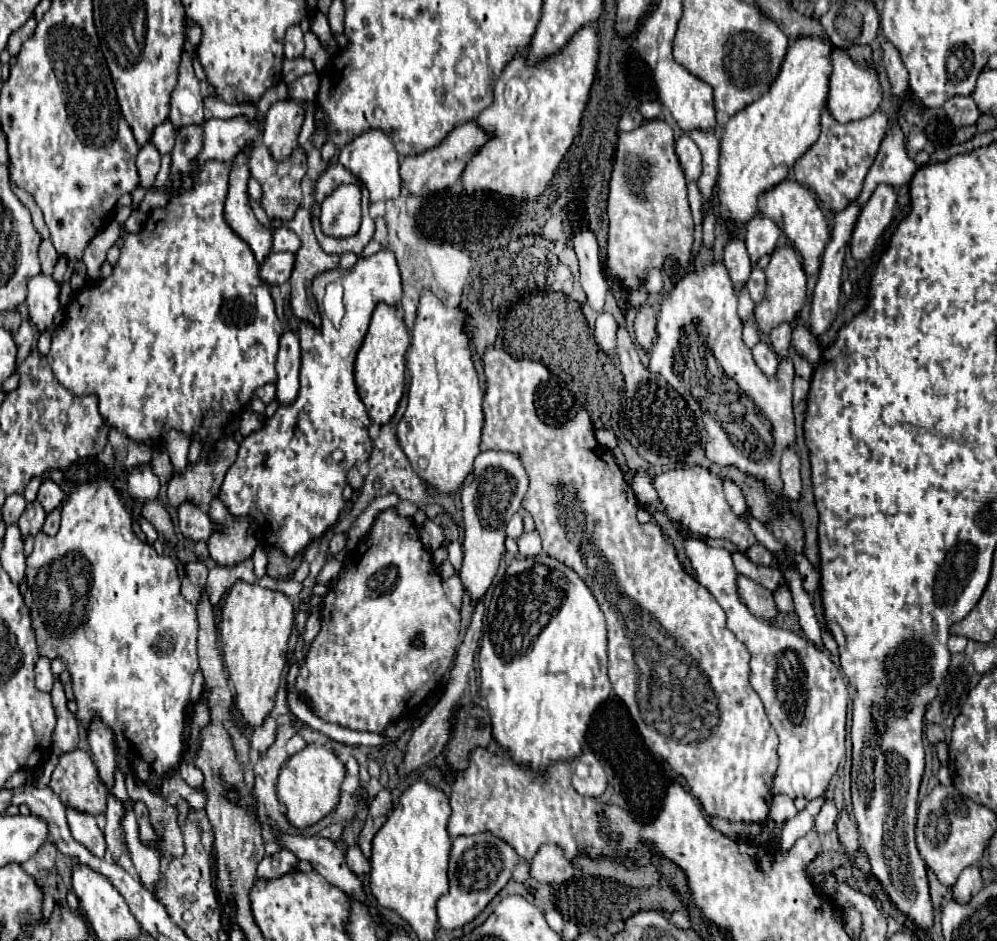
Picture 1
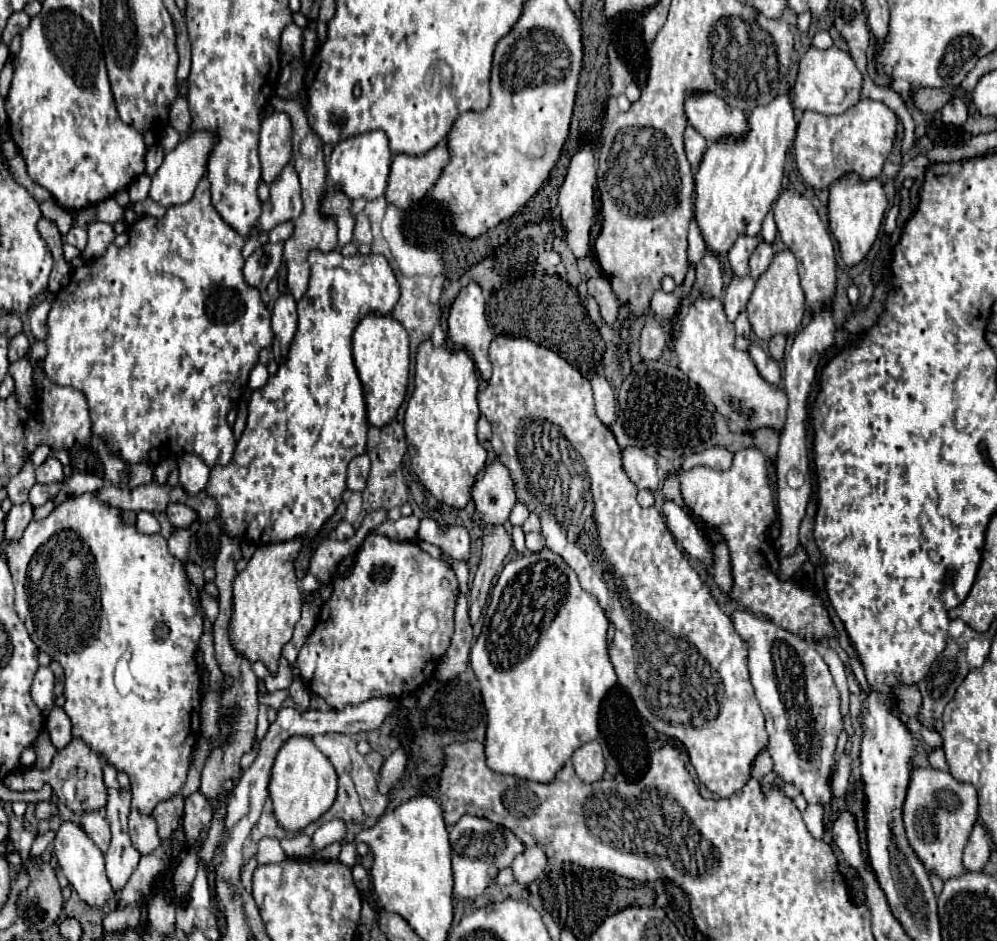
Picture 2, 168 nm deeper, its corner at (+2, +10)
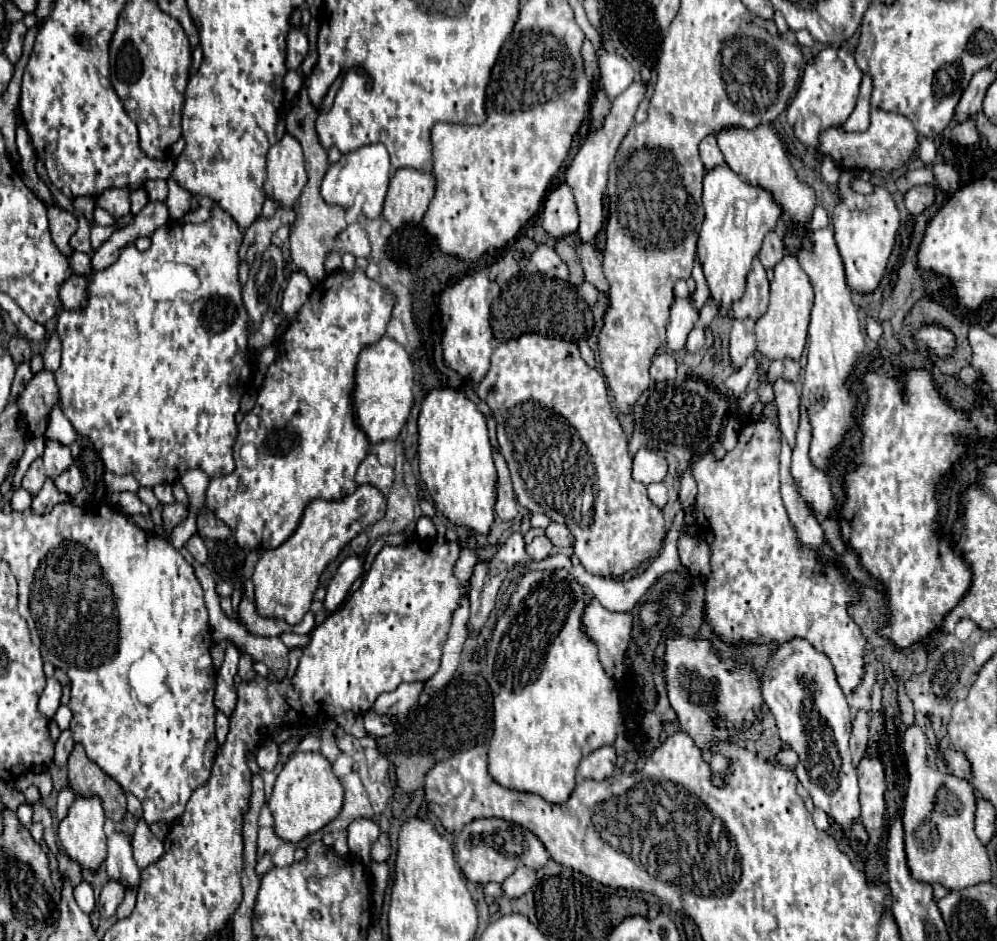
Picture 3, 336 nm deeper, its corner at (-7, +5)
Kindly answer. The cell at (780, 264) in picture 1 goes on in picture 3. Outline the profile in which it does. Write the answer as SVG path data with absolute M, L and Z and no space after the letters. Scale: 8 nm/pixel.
M785 255L775 265L775 277L771 279L771 299L767 313L763 313L763 317L759 317L755 325L757 351L769 359L791 357L799 361L807 341L811 305L813 305L813 287L807 273L803 273L795 255Z

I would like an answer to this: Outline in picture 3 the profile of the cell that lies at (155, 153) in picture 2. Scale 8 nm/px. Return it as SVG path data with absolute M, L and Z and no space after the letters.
M169 177L167 185L169 185L169 197L167 197L169 213L171 213L173 221L179 221L191 207L197 207L197 201L193 199L193 195L189 195L189 191L179 187L175 179Z

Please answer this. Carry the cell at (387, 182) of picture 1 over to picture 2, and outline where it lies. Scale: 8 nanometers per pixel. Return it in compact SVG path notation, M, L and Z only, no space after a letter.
M372 130L366 134L346 138L334 146L332 156L328 160L328 176L334 184L334 188L344 192L350 200L354 200L354 198L376 200L386 190L390 162L392 162L392 152L388 148L386 134L382 130Z

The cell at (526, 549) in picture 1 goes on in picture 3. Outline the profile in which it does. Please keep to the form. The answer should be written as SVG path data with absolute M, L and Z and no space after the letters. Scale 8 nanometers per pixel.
M535 537L531 547L527 549L527 553L529 553L531 559L543 561L543 559L547 559L551 555L551 549L553 549L553 545L551 545L551 541L547 537Z

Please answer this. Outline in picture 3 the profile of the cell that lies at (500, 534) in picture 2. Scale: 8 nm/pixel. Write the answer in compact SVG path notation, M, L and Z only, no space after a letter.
M493 453L495 457L495 467L497 467L497 503L495 503L495 515L501 521L513 521L513 517L517 515L517 507L515 507L515 495L511 489L511 477L509 477L509 469L507 463L503 459L501 453Z

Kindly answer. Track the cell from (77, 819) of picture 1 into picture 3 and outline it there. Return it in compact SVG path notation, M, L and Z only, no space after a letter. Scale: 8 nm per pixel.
M115 831L113 835L109 835L107 847L109 847L109 855L105 859L107 875L111 879L121 879L127 887L137 885L139 883L139 867L135 865L135 859L133 859L131 839L125 833Z

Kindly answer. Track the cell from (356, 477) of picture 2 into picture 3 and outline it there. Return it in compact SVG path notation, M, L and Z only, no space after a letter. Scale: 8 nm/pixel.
M369 453L361 461L361 465L355 473L355 483L357 485L373 485L381 491L387 491L393 485L393 469L387 465L381 465L377 461L377 457L373 453Z

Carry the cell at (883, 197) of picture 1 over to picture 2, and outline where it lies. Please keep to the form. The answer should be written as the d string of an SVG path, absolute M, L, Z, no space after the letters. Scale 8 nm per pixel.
M848 174L830 186L828 226L838 242L840 256L846 266L856 266L868 254L868 250L876 242L886 208L888 208L888 198L884 186L876 178L862 180L858 174Z

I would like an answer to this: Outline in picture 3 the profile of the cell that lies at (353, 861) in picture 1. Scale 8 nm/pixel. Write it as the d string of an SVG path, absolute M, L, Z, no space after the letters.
M381 835L375 845L371 847L371 859L377 863L383 863L389 857L389 837Z

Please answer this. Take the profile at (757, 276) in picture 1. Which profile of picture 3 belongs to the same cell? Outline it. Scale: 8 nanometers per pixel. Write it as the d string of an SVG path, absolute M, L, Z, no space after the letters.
M771 231L765 235L763 239L763 247L759 251L759 259L761 259L761 265L765 269L773 269L785 255L785 243L783 243L783 237L777 233L777 231Z

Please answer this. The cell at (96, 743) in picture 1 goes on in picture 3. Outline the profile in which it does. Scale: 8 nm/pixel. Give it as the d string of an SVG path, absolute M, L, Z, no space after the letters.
M109 879L109 883L103 887L103 891L99 895L99 901L97 901L101 917L111 917L117 911L119 903L123 901L123 895L125 895L123 881Z

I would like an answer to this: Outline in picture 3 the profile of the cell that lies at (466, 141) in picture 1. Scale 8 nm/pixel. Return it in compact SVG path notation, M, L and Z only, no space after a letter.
M397 169L383 205L383 217L393 225L419 223L435 195L435 175L417 169Z

